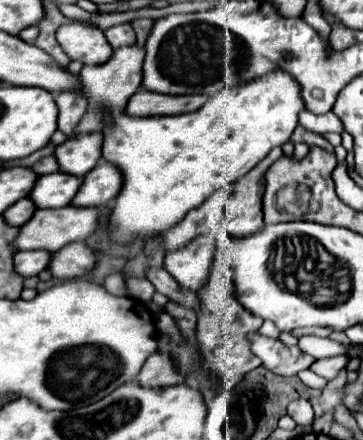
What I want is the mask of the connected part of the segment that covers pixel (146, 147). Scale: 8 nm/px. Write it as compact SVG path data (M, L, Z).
M278 69L276 73L270 71L270 73L258 77L258 79L250 81L250 83L244 83L244 85L238 85L238 87L228 87L228 89L216 93L214 97L210 97L210 99L206 101L204 107L200 107L200 109L194 111L194 113L170 115L170 117L130 117L130 115L126 115L126 113L116 113L116 117L112 115L112 117L110 117L110 125L104 127L104 147L102 147L102 151L104 151L104 159L110 161L110 163L114 163L116 167L120 167L120 171L122 171L122 175L124 175L124 185L122 185L122 191L118 193L120 197L116 197L116 205L114 205L114 209L112 209L112 215L110 215L110 219L112 219L112 239L114 239L116 243L128 243L128 241L132 241L132 239L136 239L136 237L160 235L160 233L164 233L164 229L170 229L172 225L176 225L176 221L180 221L190 209L194 209L196 205L200 205L208 195L212 195L214 191L226 187L226 183L232 183L232 181L240 179L244 173L248 173L256 163L260 163L260 161L268 155L268 151L270 151L272 147L284 145L284 143L290 139L292 131L296 129L296 125L298 125L298 113L300 113L302 109L304 109L304 99L302 99L302 95L300 95L300 85L298 85L298 81L296 81L288 71Z

